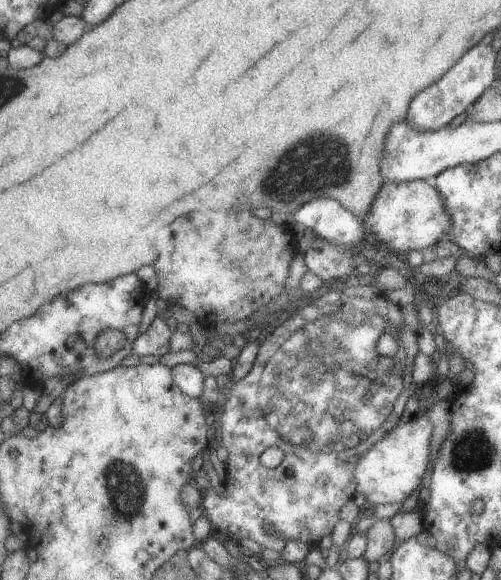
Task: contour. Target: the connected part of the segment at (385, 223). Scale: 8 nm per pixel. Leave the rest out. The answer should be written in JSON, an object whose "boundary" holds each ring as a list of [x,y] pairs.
{"boundary":[[[415,179],[382,183],[371,199],[369,210],[362,216],[362,224],[367,234],[396,253],[433,247],[442,242],[450,218],[445,214],[437,189],[423,179]]]}

